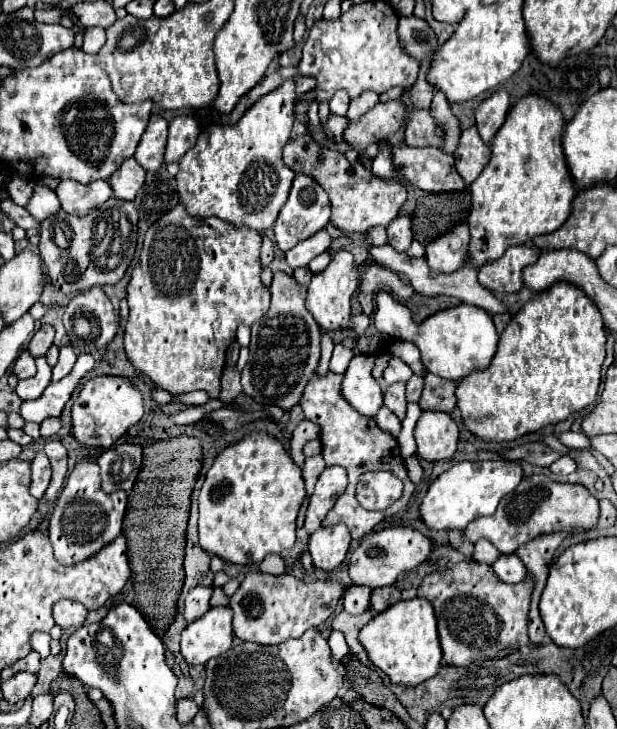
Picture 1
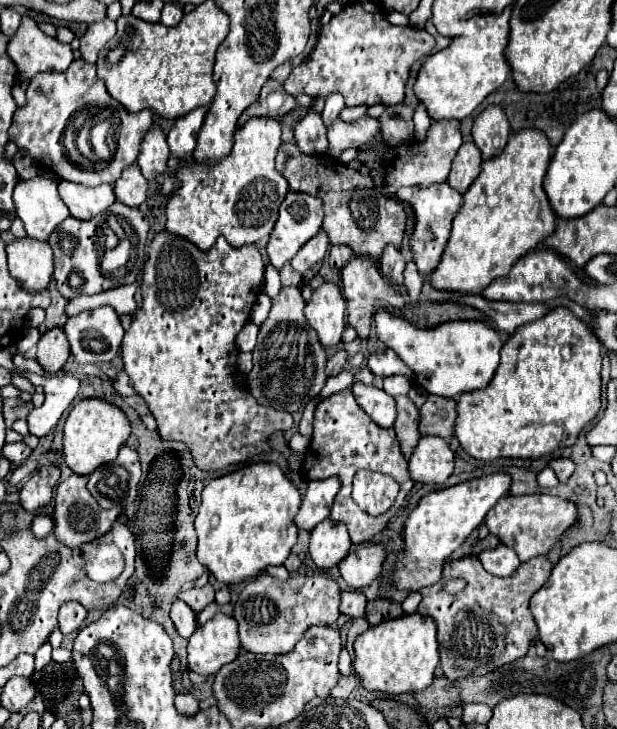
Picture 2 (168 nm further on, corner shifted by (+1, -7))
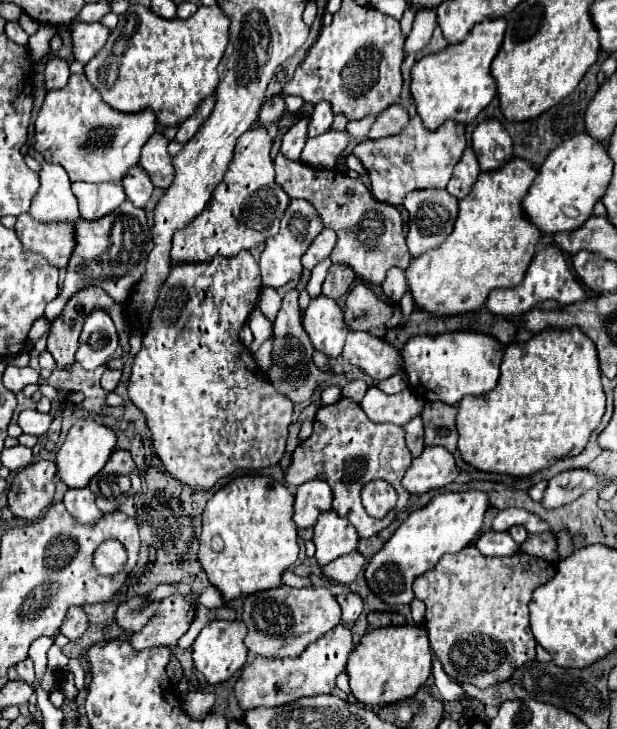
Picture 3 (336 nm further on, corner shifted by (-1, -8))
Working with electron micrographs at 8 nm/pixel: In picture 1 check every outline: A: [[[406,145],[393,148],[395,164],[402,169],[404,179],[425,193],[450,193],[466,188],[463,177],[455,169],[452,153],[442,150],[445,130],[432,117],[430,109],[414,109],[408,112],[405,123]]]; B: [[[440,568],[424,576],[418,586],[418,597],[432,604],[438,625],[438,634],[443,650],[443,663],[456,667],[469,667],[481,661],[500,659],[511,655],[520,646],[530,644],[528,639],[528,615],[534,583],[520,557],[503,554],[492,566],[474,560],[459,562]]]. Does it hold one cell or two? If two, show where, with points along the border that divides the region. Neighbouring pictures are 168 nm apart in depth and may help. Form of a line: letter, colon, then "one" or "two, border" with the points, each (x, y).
A: two, border (405, 145), (414, 147), (436, 146), (441, 149)
B: two, border (491, 566), (492, 570), (506, 583), (522, 582), (529, 574)

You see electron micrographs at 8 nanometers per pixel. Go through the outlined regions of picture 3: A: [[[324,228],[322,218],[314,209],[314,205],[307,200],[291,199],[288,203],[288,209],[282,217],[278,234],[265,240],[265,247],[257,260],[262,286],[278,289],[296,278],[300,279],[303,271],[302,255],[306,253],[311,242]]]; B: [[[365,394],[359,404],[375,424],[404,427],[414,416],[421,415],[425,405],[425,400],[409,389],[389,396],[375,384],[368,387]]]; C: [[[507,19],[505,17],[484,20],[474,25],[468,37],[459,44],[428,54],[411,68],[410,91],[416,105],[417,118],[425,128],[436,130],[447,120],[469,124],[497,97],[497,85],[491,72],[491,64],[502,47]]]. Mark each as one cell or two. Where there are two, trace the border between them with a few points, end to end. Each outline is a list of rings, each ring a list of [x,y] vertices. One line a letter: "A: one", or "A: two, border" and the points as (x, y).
A: one
B: one
C: one

